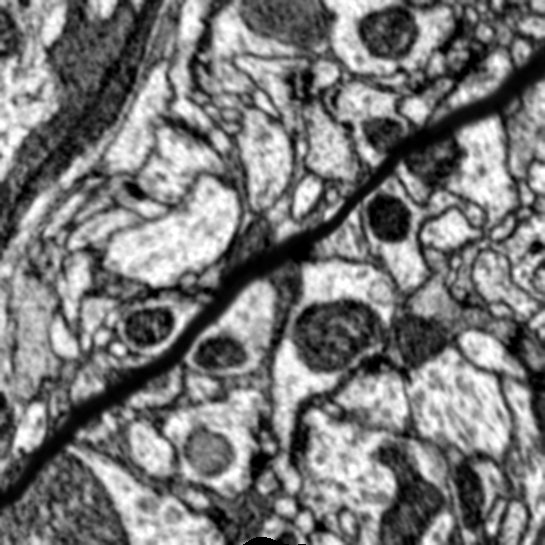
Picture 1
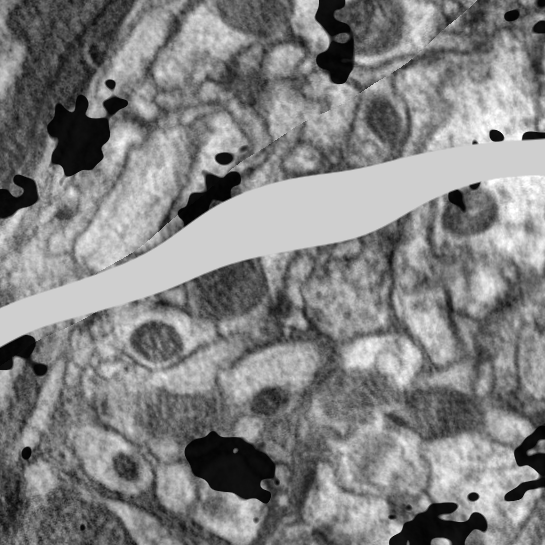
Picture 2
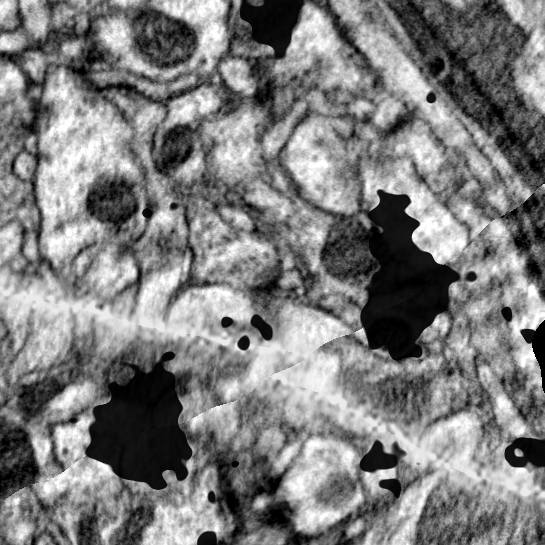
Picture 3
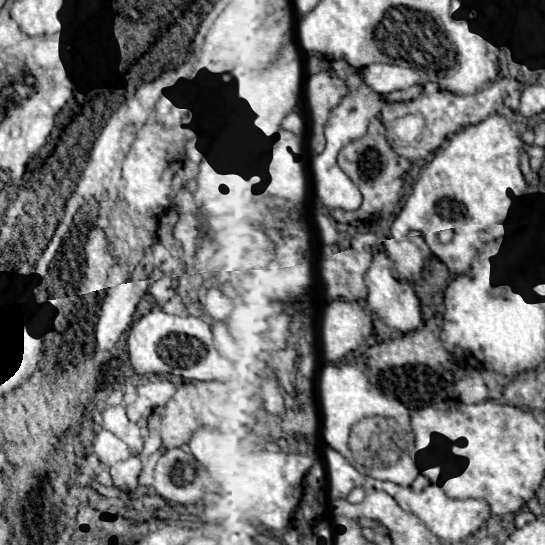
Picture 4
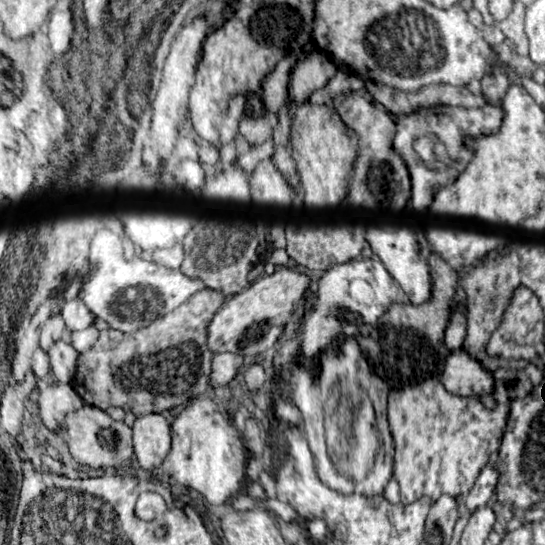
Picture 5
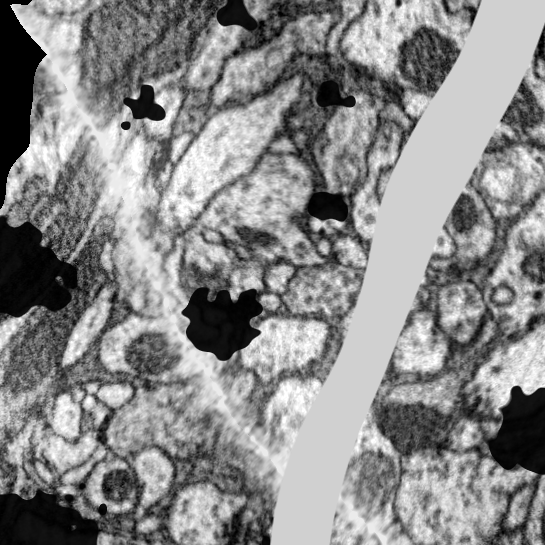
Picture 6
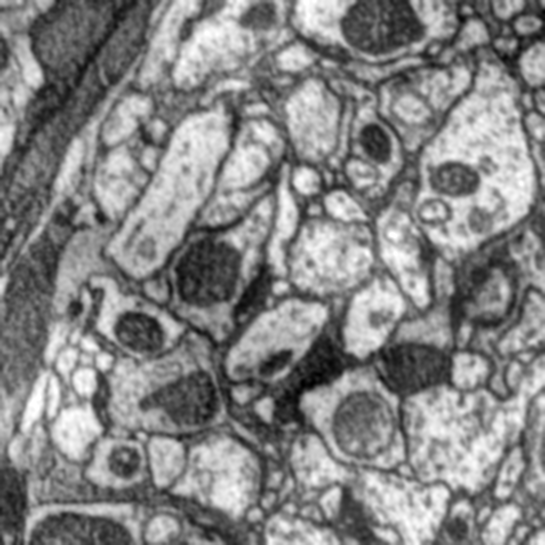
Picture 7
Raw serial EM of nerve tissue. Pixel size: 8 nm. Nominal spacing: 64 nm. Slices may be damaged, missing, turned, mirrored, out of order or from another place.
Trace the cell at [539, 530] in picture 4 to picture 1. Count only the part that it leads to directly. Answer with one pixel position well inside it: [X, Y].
[514, 524]

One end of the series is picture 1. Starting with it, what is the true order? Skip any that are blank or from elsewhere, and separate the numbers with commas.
1, 3, 2, 5, 7, 6, 4

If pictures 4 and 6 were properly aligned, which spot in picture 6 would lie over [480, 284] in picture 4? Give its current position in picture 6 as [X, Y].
[520, 345]

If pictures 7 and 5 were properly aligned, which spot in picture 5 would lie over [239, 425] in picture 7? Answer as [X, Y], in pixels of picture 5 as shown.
[224, 396]

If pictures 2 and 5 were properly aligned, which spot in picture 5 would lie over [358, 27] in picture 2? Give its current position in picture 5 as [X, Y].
[390, 43]

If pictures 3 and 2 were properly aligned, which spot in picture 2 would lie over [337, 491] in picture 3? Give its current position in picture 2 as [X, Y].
[220, 508]

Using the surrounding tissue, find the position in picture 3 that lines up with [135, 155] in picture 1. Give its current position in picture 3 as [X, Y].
[454, 147]

